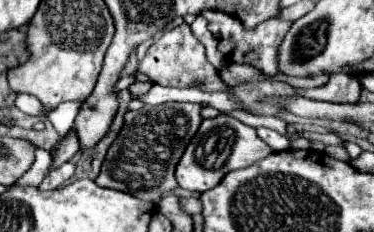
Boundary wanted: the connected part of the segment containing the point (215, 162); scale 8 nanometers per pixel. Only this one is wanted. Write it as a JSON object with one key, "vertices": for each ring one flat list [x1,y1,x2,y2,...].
{"vertices":[[218,115,214,119,204,119,198,133,192,137,190,145,186,147,182,159,176,167,176,181,182,189,204,193,210,187,216,187,222,177,234,169,248,167,266,155,274,153,258,135,254,127,240,123,230,115]]}

